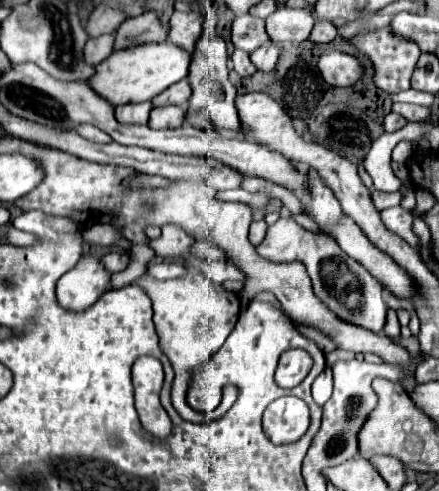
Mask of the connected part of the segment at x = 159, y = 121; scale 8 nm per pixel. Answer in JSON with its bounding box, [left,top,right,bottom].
[150,106,184,128]

